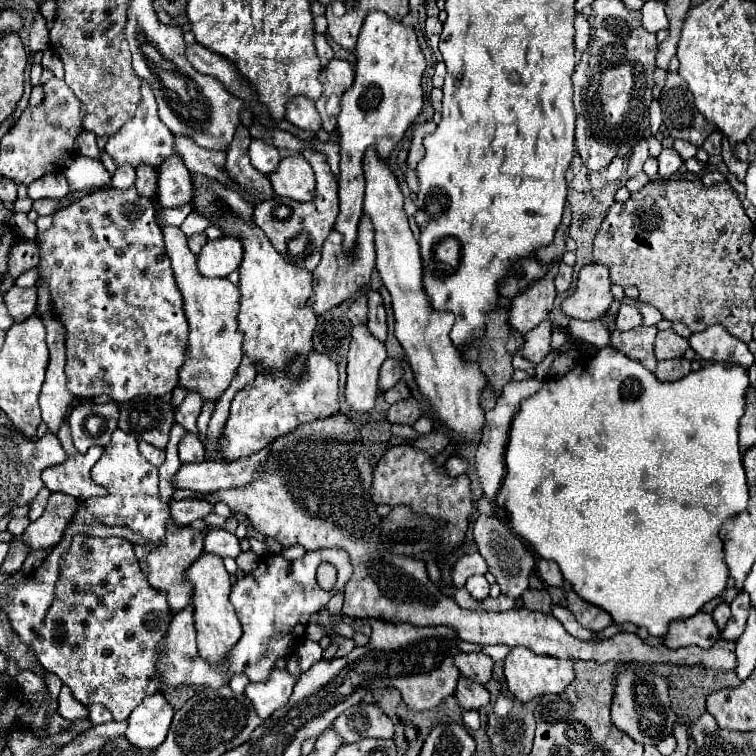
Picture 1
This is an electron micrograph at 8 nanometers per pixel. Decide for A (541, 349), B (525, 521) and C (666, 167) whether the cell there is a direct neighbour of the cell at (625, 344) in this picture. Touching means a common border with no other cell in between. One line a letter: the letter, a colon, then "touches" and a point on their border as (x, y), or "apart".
A: apart
B: touches (632, 359)
C: apart

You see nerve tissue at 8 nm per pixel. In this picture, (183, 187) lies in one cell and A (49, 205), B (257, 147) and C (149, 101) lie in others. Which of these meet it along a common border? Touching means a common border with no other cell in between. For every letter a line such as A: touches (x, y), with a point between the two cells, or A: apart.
A: apart
B: apart
C: touches (165, 160)

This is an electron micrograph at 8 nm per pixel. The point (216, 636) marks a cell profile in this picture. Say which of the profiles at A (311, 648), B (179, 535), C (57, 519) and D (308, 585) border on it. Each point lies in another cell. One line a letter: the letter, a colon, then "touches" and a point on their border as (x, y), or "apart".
A: apart
B: touches (189, 580)
C: apart
D: touches (239, 621)

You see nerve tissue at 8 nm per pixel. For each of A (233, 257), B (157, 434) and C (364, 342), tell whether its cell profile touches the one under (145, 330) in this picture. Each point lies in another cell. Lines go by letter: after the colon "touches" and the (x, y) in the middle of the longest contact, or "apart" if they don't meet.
A: apart
B: touches (139, 396)
C: apart

